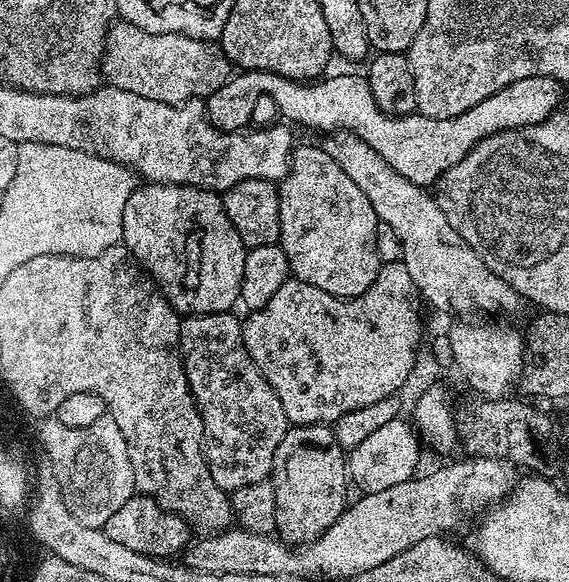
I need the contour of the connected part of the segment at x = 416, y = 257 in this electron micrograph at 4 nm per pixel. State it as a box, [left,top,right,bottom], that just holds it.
[322,133,522,317]

